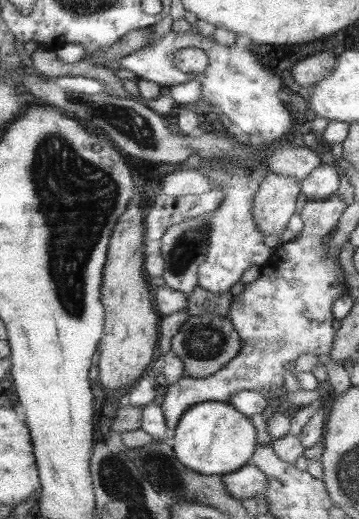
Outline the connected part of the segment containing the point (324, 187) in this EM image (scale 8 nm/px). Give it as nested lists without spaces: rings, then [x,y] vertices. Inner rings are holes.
[[[323,163],[302,183],[303,191],[310,201],[330,200],[339,193],[342,175],[338,164]]]

